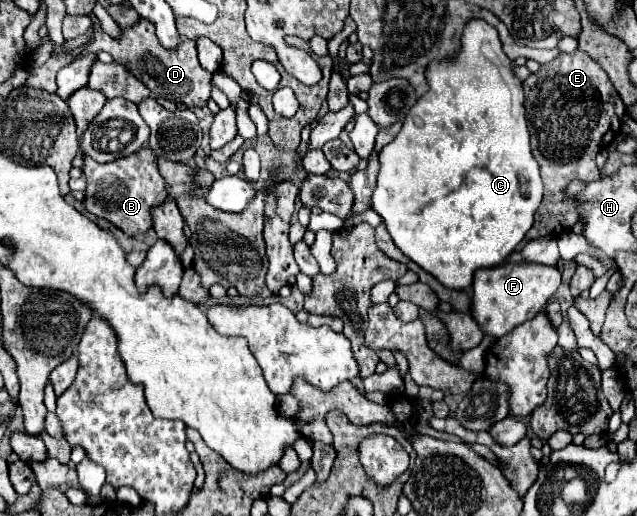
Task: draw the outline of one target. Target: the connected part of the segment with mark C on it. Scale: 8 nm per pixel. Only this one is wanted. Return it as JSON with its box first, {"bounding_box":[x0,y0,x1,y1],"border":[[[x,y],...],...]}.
{"bounding_box":[372,18,542,290],"border":[[[472,18],[470,22],[466,22],[462,30],[458,54],[450,58],[442,58],[438,62],[430,62],[430,66],[426,66],[426,82],[428,82],[428,92],[410,108],[398,136],[390,144],[386,144],[380,152],[380,174],[378,174],[376,190],[372,194],[372,208],[382,216],[394,244],[398,246],[402,254],[414,260],[422,270],[436,276],[446,288],[464,290],[472,284],[472,276],[478,268],[492,268],[496,264],[506,262],[506,258],[514,252],[518,242],[530,230],[534,222],[534,212],[542,202],[542,180],[540,180],[538,162],[530,148],[530,132],[528,132],[528,120],[526,120],[526,108],[524,108],[522,80],[512,72],[512,62],[504,54],[502,42],[498,38],[498,30],[494,26],[478,18]]]}

